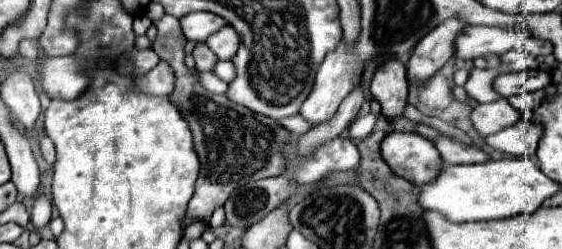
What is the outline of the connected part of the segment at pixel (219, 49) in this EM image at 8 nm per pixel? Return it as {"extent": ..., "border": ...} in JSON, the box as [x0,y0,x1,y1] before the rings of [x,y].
{"extent":[205,25,241,61],"border":[[[227,25],[227,27],[223,27],[223,31],[217,31],[215,35],[211,35],[205,43],[221,61],[229,61],[237,53],[241,39],[239,39],[237,31],[231,25]]]}

